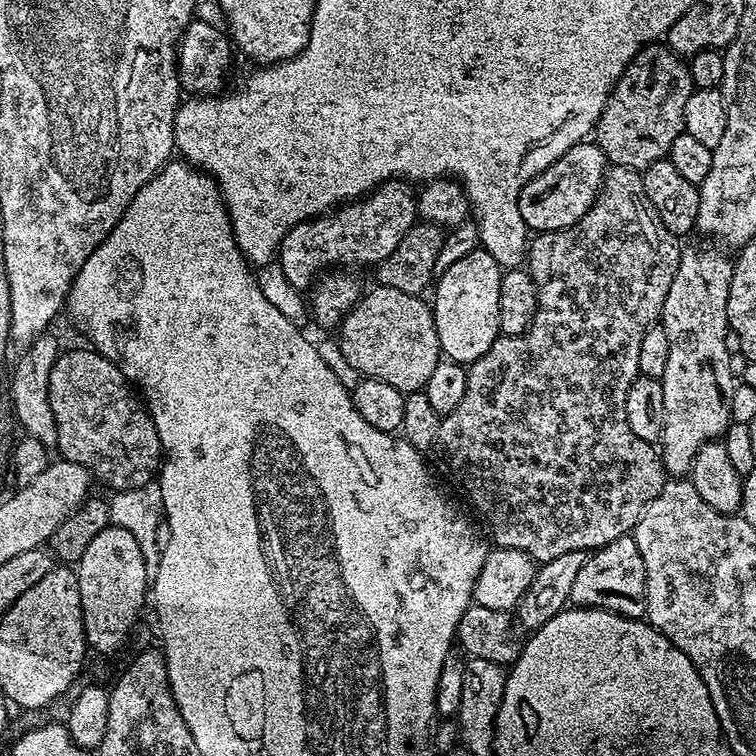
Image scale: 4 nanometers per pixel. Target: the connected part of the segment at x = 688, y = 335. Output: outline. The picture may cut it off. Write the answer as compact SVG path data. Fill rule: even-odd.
M684 248L680 253L678 270L674 282L670 282L670 294L662 313L663 327L668 329L670 338L670 358L660 380L662 398L666 402L666 426L662 441L662 459L664 470L669 477L684 478L691 473L692 460L702 446L719 441L720 436L732 424L730 414L732 390L732 356L728 353L730 329L726 314L726 298L730 294L733 261L727 260L720 252L712 248Z

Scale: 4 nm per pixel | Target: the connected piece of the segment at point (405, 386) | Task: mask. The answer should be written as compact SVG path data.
M376 286L373 292L368 291L361 297L359 304L345 316L338 326L340 332L340 352L344 360L364 378L378 379L405 394L419 393L425 384L430 382L430 374L440 364L440 330L436 327L429 301L414 294L402 294L402 290L394 290Z

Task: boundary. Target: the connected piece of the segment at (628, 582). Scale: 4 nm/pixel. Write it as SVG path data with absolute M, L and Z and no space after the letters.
M635 535L618 538L589 555L574 582L574 590L570 590L570 601L578 608L601 608L619 616L640 618L645 615L646 566L642 554L638 554Z

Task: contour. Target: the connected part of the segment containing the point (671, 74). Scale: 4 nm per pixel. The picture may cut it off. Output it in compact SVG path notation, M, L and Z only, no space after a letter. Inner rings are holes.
M663 43L648 44L626 66L620 81L612 87L600 121L594 129L595 143L599 144L609 165L643 170L654 162L665 159L674 146L674 138L685 132L686 104L694 91L687 63Z

